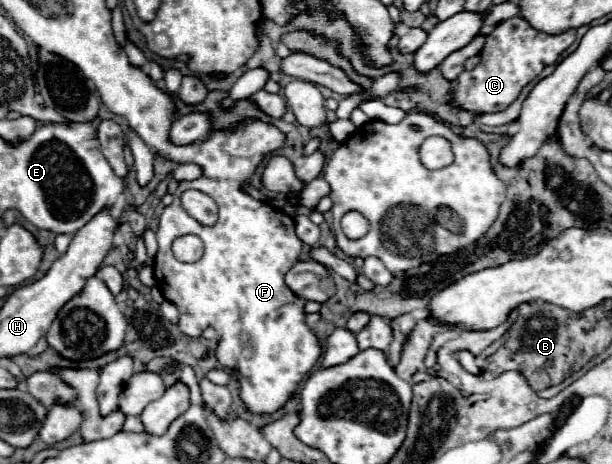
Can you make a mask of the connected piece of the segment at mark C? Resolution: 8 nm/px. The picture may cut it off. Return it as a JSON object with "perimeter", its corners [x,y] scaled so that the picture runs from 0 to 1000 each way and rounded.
{"perimeter":[[[853,34],[830,39],[807,60],[807,69],[794,82],[794,99],[784,112],[788,129],[775,151],[758,151],[748,164],[748,190],[742,198],[742,224],[771,237],[778,246],[788,241],[814,241],[843,216],[850,194],[873,172],[889,142],[905,138],[912,121],[941,86],[941,65],[931,60],[915,73],[889,73],[863,52]]]}

